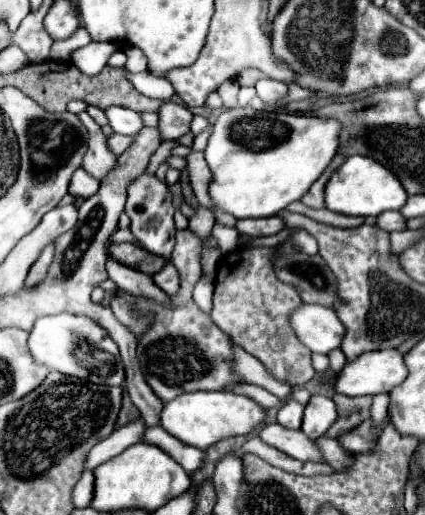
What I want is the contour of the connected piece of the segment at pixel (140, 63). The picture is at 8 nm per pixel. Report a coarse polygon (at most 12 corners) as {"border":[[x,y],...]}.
{"border":[[123,45],[131,73],[147,71],[147,57],[139,47]]}

